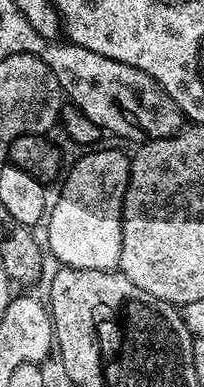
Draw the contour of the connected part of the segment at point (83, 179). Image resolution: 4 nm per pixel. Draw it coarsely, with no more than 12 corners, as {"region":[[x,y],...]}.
{"region":[[95,148],[48,213],[49,252],[116,269],[130,155]]}

